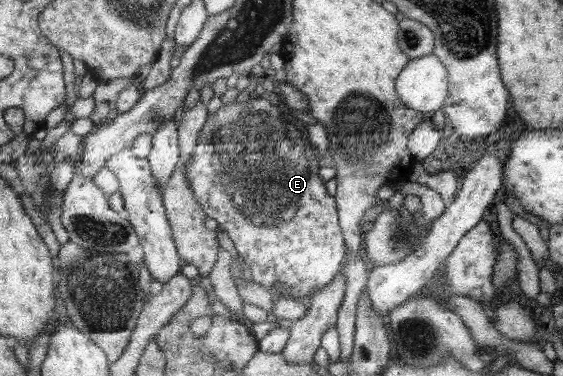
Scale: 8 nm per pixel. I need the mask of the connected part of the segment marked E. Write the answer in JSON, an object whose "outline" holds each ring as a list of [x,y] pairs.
{"outline":[[[248,97],[246,100],[247,102],[245,103],[233,102],[221,106],[212,115],[207,115],[207,119],[204,121],[202,128],[198,131],[196,146],[192,151],[191,157],[187,165],[184,165],[186,181],[188,181],[190,189],[192,189],[192,195],[194,195],[196,203],[202,207],[204,216],[213,219],[218,224],[217,227],[228,235],[235,251],[237,251],[237,255],[242,257],[242,261],[248,265],[251,281],[258,283],[264,289],[268,289],[273,296],[280,296],[282,298],[284,298],[284,295],[302,297],[302,295],[306,295],[314,287],[328,285],[340,269],[339,266],[344,257],[345,243],[343,242],[342,229],[339,227],[338,208],[336,207],[334,196],[329,196],[327,189],[324,189],[325,181],[322,181],[318,177],[318,163],[316,163],[314,151],[312,151],[310,145],[306,147],[306,157],[304,157],[304,139],[302,139],[302,133],[295,126],[290,125],[284,119],[284,115],[274,105],[270,105],[270,101],[257,97],[254,99]]]}

